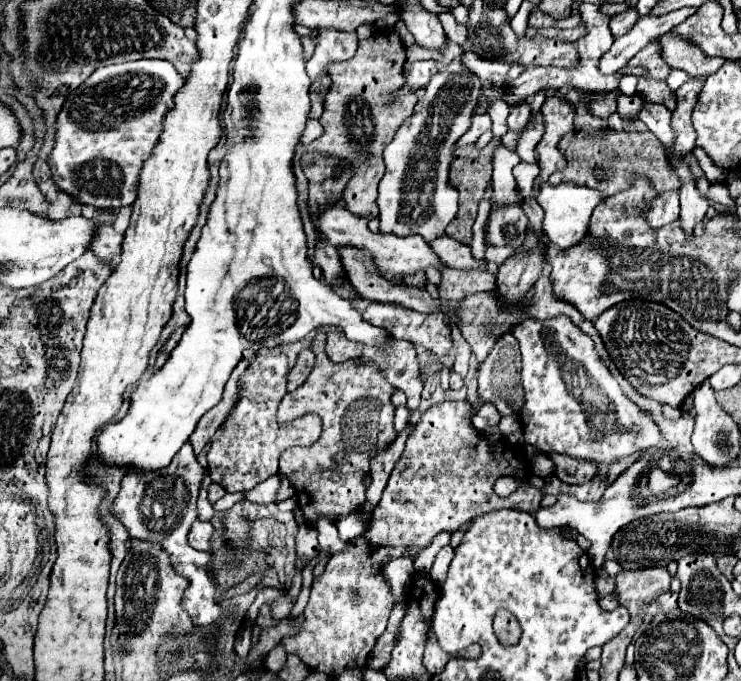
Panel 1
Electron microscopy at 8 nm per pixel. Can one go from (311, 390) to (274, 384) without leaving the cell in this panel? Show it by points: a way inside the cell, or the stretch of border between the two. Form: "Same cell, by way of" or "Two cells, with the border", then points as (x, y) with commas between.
Two cells, with the border (323, 428), (321, 417), (315, 413), (304, 415), (293, 421), (281, 422), (278, 419), (278, 407), (283, 401), (284, 395), (288, 393)

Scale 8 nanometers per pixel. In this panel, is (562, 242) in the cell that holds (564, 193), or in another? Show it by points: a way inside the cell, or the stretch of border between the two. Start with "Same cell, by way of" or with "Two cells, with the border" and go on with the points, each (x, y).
Same cell, by way of (568, 218)

